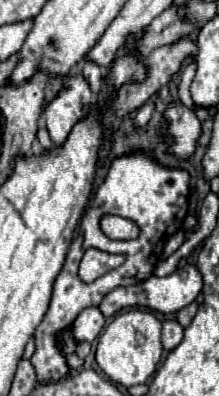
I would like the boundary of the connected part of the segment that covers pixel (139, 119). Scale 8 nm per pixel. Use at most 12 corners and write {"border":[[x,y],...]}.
{"border":[[145,102],[135,116],[135,126],[145,128],[155,104]]}

